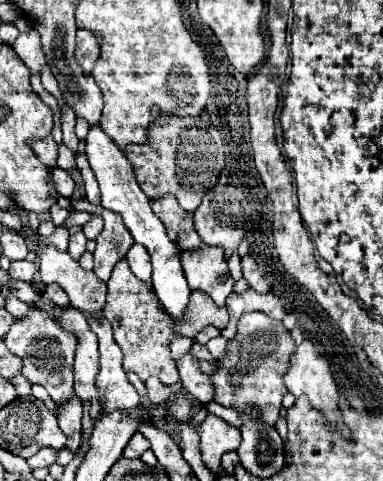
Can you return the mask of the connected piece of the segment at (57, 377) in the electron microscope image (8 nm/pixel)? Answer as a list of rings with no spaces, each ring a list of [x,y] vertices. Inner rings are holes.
[[[31,308],[31,312],[25,318],[15,320],[5,336],[5,344],[13,354],[23,358],[23,376],[33,384],[41,384],[57,406],[63,406],[69,400],[69,396],[75,394],[73,363],[77,340],[74,335],[65,334],[61,326],[53,318],[49,318],[43,310]]]

